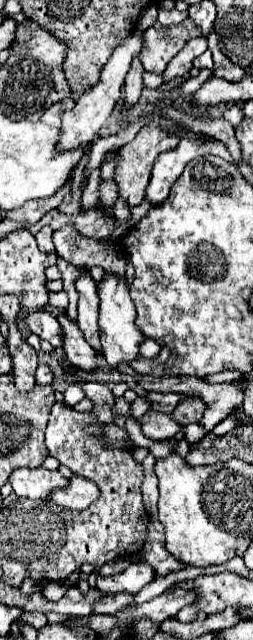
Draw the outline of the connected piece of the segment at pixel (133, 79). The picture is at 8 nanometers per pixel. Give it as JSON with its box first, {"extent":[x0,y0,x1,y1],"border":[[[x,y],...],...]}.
{"extent":[125,55,145,109],"border":[[[139,55],[133,57],[133,63],[131,63],[131,69],[125,77],[125,109],[133,107],[141,95],[141,89],[145,87],[143,85],[143,79],[141,79],[141,73],[143,73],[143,67],[141,67],[141,61],[139,61]]]}

